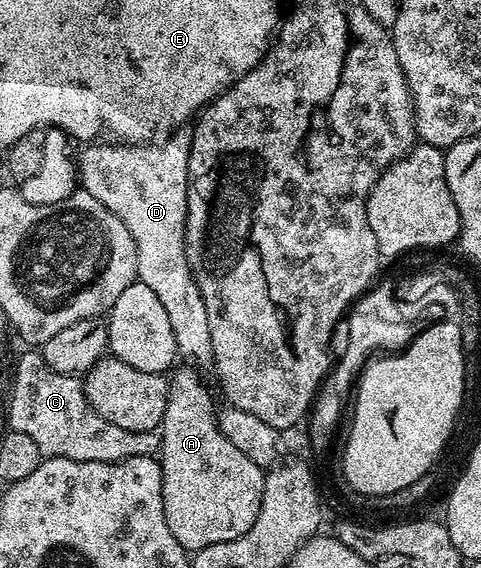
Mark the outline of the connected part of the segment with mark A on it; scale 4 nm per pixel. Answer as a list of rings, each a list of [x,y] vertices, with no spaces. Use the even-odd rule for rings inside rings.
[[[177,368],[175,372],[171,374],[168,382],[166,415],[161,419],[158,430],[158,436],[160,438],[158,460],[160,463],[160,470],[162,471],[162,507],[166,515],[166,527],[170,527],[174,539],[178,539],[178,543],[182,543],[184,549],[195,551],[210,547],[214,543],[226,543],[227,541],[238,539],[242,535],[246,535],[246,531],[250,531],[250,527],[254,527],[254,519],[258,519],[258,511],[262,503],[262,487],[264,486],[265,470],[258,463],[254,463],[254,459],[246,459],[246,455],[242,455],[242,451],[238,451],[238,447],[234,447],[234,443],[230,443],[230,439],[226,435],[222,435],[218,417],[214,409],[212,413],[212,397],[208,394],[207,387],[196,378],[198,373],[195,368],[184,368],[188,369],[178,370],[179,368]]]

